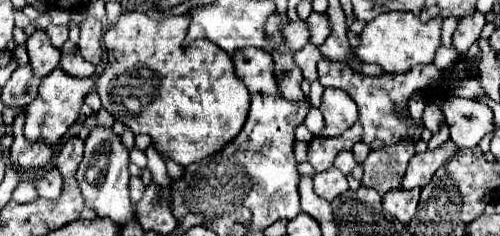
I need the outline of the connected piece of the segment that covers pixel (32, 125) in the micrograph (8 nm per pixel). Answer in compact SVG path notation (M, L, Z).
M53 70L47 78L43 78L41 86L39 86L39 96L35 98L35 102L31 102L27 106L27 114L25 114L25 136L31 142L47 142L51 146L57 146L61 136L65 134L65 130L69 126L73 126L81 114L81 104L87 96L89 90L93 90L95 86L95 76L91 78L73 78L69 74L65 74L63 70Z

